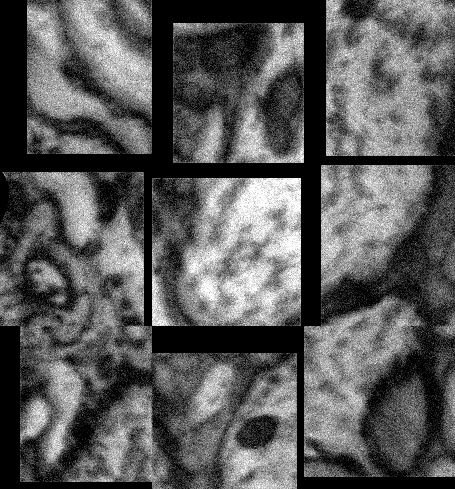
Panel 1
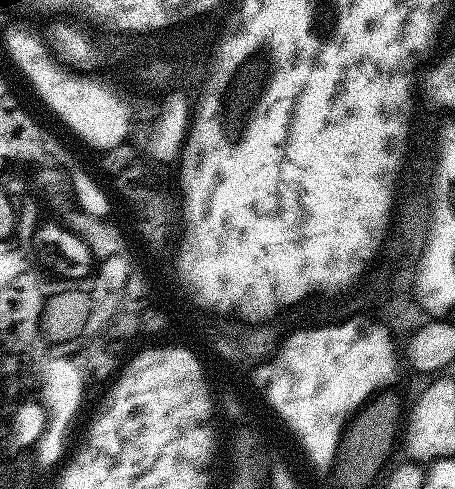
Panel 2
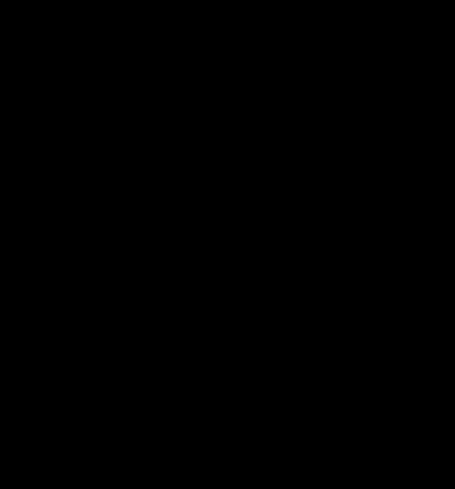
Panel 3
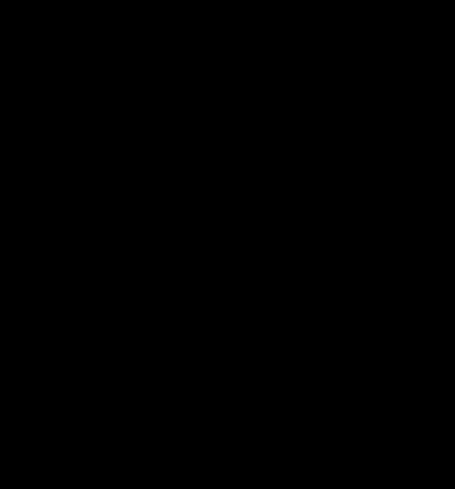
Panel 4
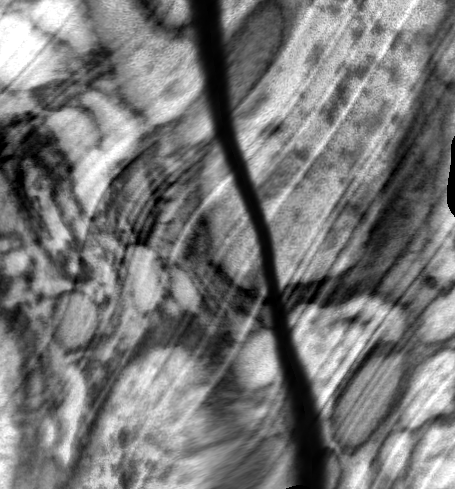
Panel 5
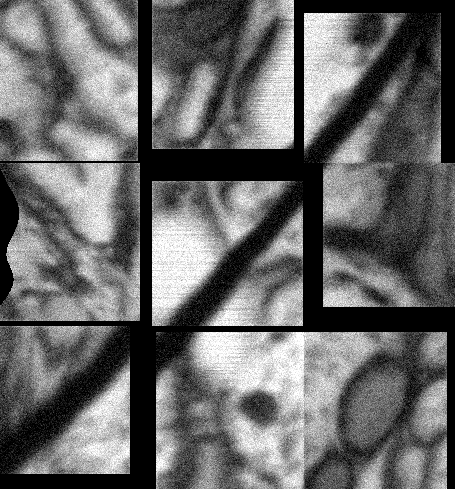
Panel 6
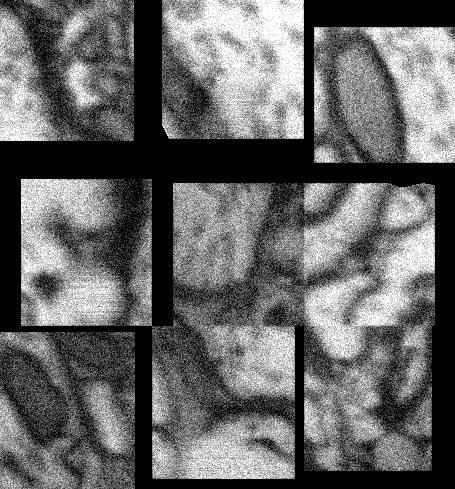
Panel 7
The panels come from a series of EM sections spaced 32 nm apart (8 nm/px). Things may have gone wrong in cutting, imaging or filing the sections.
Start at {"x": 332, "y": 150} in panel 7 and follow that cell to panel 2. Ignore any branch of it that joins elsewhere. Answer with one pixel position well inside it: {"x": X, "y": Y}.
{"x": 402, "y": 488}

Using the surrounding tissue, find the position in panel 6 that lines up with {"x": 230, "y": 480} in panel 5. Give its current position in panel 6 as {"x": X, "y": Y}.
{"x": 178, "y": 469}

